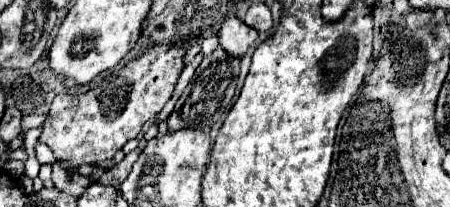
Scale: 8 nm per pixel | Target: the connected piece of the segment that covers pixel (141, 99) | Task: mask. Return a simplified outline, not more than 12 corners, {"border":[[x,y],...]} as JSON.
{"border":[[147,48],[117,86],[57,94],[39,140],[65,170],[111,160],[185,68]]}

